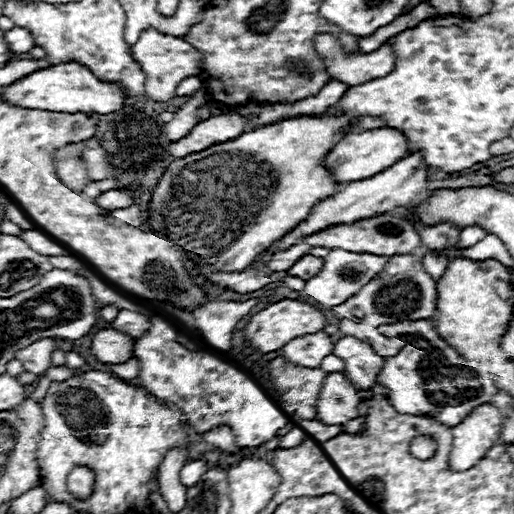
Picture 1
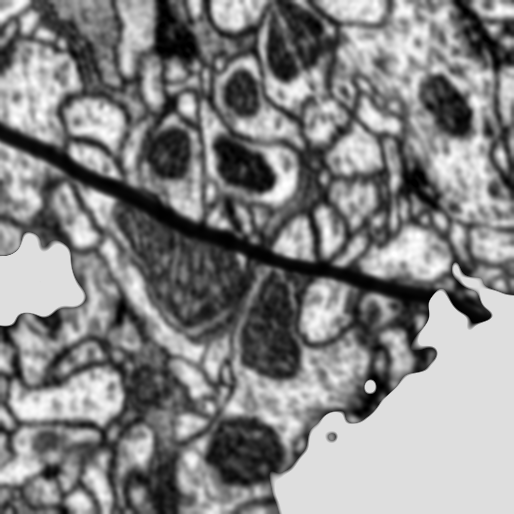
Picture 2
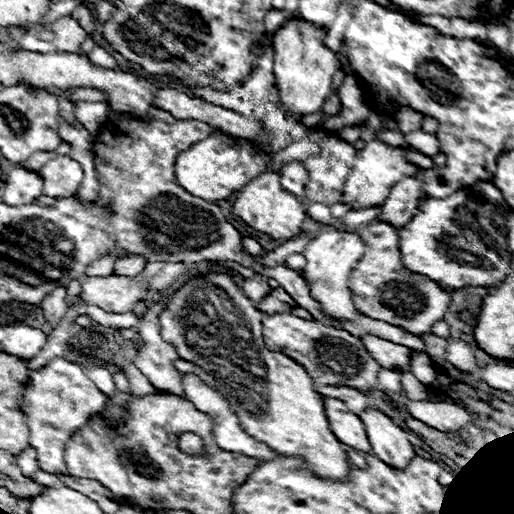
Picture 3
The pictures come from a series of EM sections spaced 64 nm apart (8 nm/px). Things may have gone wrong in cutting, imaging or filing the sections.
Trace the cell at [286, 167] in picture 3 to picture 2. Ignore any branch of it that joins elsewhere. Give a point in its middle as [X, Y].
[334, 235]

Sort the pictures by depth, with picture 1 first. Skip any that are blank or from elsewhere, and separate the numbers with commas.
1, 2, 3

